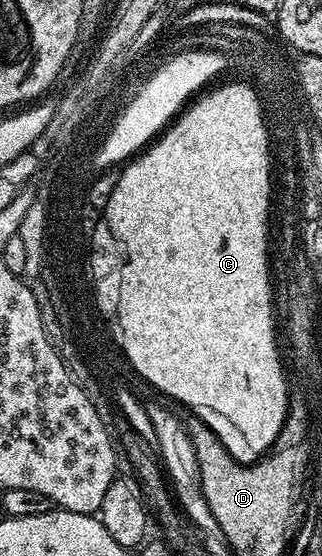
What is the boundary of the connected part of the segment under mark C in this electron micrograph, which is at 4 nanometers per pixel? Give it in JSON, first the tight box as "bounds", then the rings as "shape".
{"bounds":[104,80,287,464],"shape":[[[228,80],[223,81],[222,86],[216,87],[215,90],[209,90],[195,97],[170,122],[168,129],[153,145],[143,149],[137,157],[121,167],[118,183],[104,211],[104,222],[110,225],[110,234],[119,235],[122,243],[127,243],[130,250],[130,266],[121,277],[117,316],[117,325],[125,332],[128,330],[128,333],[123,333],[120,344],[127,360],[133,364],[143,383],[151,382],[160,393],[183,402],[190,412],[218,433],[218,437],[226,443],[226,449],[237,462],[249,464],[265,455],[274,445],[287,413],[287,373],[283,369],[279,339],[276,337],[272,290],[266,285],[266,266],[260,264],[260,223],[269,220],[266,206],[268,187],[264,180],[266,142],[264,135],[260,133],[259,118],[249,92],[233,87]]]}

